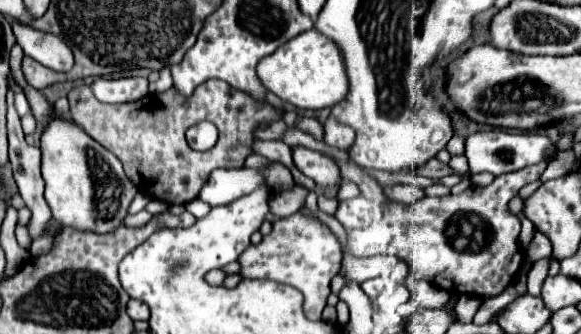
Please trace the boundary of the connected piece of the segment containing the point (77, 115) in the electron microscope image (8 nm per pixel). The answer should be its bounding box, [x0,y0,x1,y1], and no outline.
[67,78,283,206]

